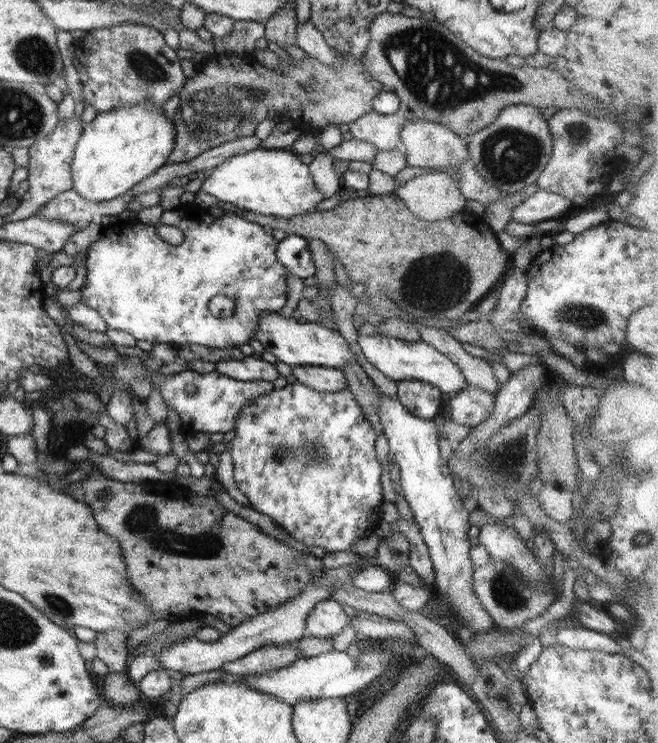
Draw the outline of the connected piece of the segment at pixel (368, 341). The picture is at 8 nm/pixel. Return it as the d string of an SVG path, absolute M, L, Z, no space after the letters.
M359 332L357 342L368 362L378 368L382 374L396 382L419 380L433 384L439 388L440 392L445 392L451 396L468 387L460 367L445 354L440 353L426 342L412 343L392 336L383 336L379 333L374 336L362 336Z

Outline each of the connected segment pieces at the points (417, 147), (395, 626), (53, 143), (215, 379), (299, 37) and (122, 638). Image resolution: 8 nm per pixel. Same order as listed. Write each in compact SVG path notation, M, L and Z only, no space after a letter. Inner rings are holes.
M422 119L406 121L401 130L400 147L406 155L409 166L444 170L446 166L459 165L470 158L468 143L468 138L458 136L441 124Z
M359 611L356 617L351 618L350 623L363 639L398 638L410 644L417 642L416 633L407 624L368 612Z
M74 115L68 119L60 118L57 127L50 134L28 147L30 160L27 183L30 188L28 194L22 199L20 206L16 208L16 211L6 217L7 220L16 221L35 216L42 205L56 198L58 194L72 190L74 181L71 164L83 127L84 122L78 116Z
M194 369L167 374L157 383L164 402L178 413L182 429L186 434L206 432L209 435L215 432L230 432L235 428L236 419L249 400L254 400L275 389L272 382L266 380L244 382L231 379L218 371L201 373Z
M311 19L305 23L297 24L295 45L299 46L304 52L327 65L337 63L337 51L333 49L323 37L323 34L314 26Z
M99 632L93 642L96 645L97 657L107 664L110 672L125 672L128 658L125 632Z

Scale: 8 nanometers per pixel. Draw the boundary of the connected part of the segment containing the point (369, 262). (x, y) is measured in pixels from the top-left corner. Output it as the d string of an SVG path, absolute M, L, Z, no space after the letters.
M395 192L386 196L371 194L364 198L355 197L340 202L332 210L312 211L288 219L263 216L258 212L240 208L234 208L233 214L260 224L263 228L283 230L288 235L302 236L309 242L320 240L328 247L333 259L344 266L353 283L365 284L364 294L367 296L385 294L399 308L420 318L455 320L488 297L511 266L512 255L506 253L500 246L498 234L494 234L486 222L480 223L480 218L476 218L474 214L456 214L450 219L426 221L410 212Z

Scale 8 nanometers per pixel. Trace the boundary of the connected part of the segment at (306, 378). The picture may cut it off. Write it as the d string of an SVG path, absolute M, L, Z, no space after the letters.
M294 365L291 373L297 382L305 384L318 392L338 392L347 388L347 380L343 371L337 368L328 368L312 365Z

